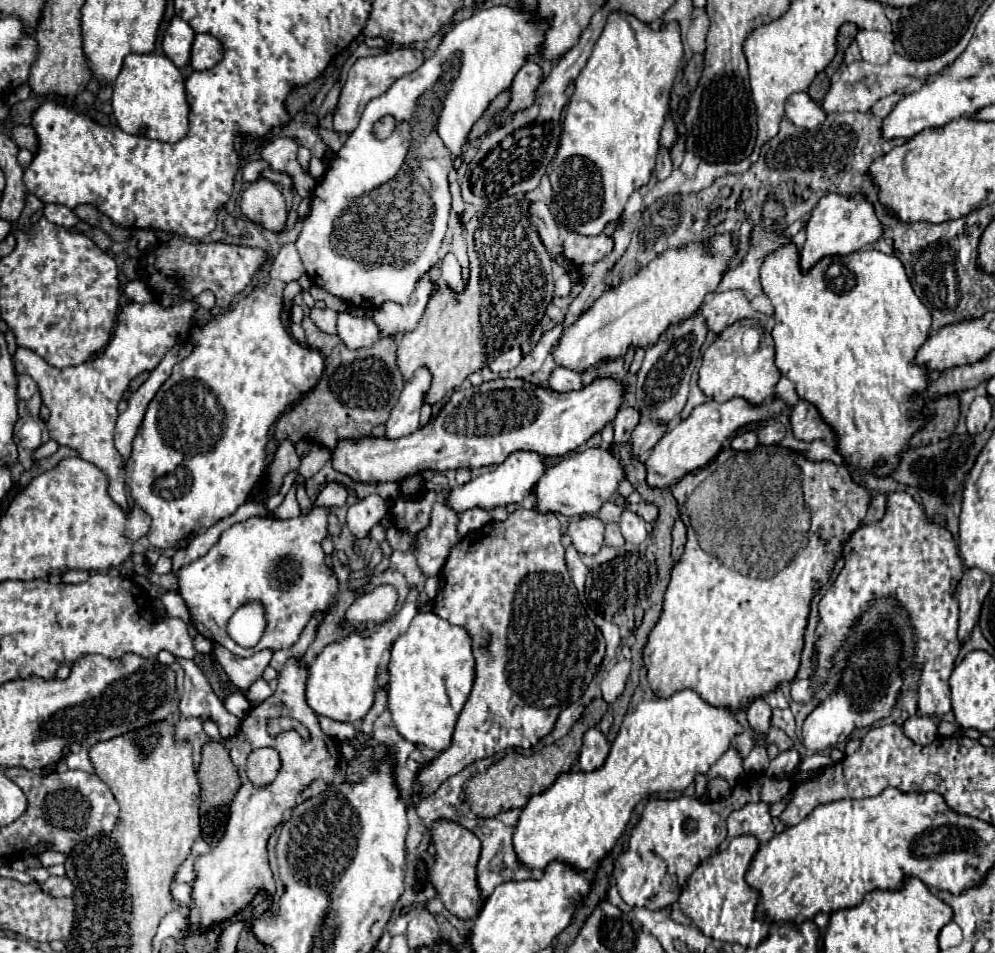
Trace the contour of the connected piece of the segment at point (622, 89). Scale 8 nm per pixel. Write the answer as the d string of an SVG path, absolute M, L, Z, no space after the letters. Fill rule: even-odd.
M616 11L608 17L608 23L594 45L586 67L576 79L576 89L570 97L562 125L560 147L550 173L552 215L566 227L566 231L586 237L600 235L608 225L618 223L630 193L638 191L650 181L660 147L660 129L668 111L670 89L682 55L680 29L676 23L652 31L650 25L644 25L626 13Z

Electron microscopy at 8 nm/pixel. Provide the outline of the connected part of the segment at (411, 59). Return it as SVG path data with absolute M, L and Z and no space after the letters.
M400 47L392 53L380 53L376 57L364 57L364 59L358 59L350 73L348 73L348 79L342 87L342 93L340 93L340 101L334 109L334 131L340 131L340 133L352 133L356 127L358 127L358 121L360 121L360 115L364 111L364 107L368 105L368 101L372 101L374 97L382 95L384 91L388 91L392 87L394 81L398 81L400 77L416 71L420 65L422 65L424 57L418 49L414 47Z

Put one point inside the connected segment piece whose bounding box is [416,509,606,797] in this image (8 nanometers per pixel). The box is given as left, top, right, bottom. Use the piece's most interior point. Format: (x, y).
(507, 584)

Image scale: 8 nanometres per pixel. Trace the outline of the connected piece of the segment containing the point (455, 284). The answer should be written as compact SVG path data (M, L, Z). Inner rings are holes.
M446 253L446 257L440 263L442 267L442 277L440 277L440 285L448 285L454 291L462 291L462 273L460 273L460 263L456 259L454 253Z

